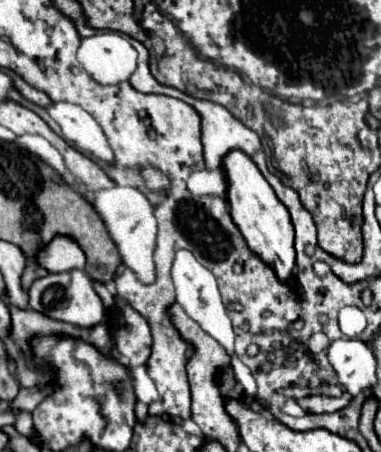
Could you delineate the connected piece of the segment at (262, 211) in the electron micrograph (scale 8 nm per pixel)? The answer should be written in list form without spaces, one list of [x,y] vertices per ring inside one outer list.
[[[240,150],[228,152],[224,158],[224,172],[228,178],[228,204],[230,214],[250,250],[268,264],[280,282],[294,284],[296,278],[296,250],[294,250],[294,224],[286,206],[276,198],[272,186],[260,174],[256,164]]]

